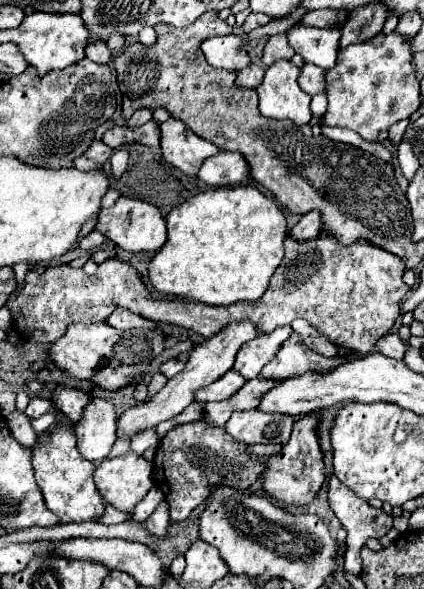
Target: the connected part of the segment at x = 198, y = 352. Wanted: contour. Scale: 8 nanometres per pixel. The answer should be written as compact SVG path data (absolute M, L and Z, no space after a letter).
M236 321L236 323L228 325L228 327L224 327L220 333L212 335L208 341L196 345L196 347L190 351L190 355L188 355L186 367L184 367L176 377L172 377L172 379L166 383L166 387L164 387L152 401L144 403L144 405L142 405L142 403L140 403L140 405L134 405L134 407L130 407L128 411L122 413L122 417L118 419L118 435L124 435L124 437L130 439L134 433L144 431L144 429L150 429L150 427L156 427L160 421L166 421L166 419L178 415L180 409L188 407L188 405L194 401L194 391L196 391L196 389L200 389L200 387L204 387L204 385L210 385L210 383L216 381L220 375L224 375L226 371L232 369L238 349L240 349L244 343L252 341L254 337L258 337L256 325L252 325L250 321Z

